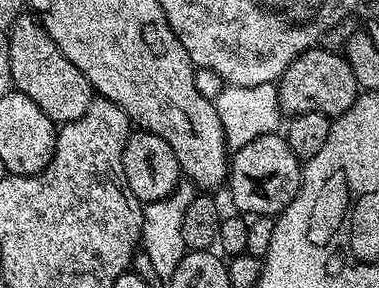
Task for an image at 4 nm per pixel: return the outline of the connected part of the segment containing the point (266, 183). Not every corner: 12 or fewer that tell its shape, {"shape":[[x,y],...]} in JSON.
{"shape":[[280,132],[229,162],[241,215],[276,218],[295,199],[302,162]]}

